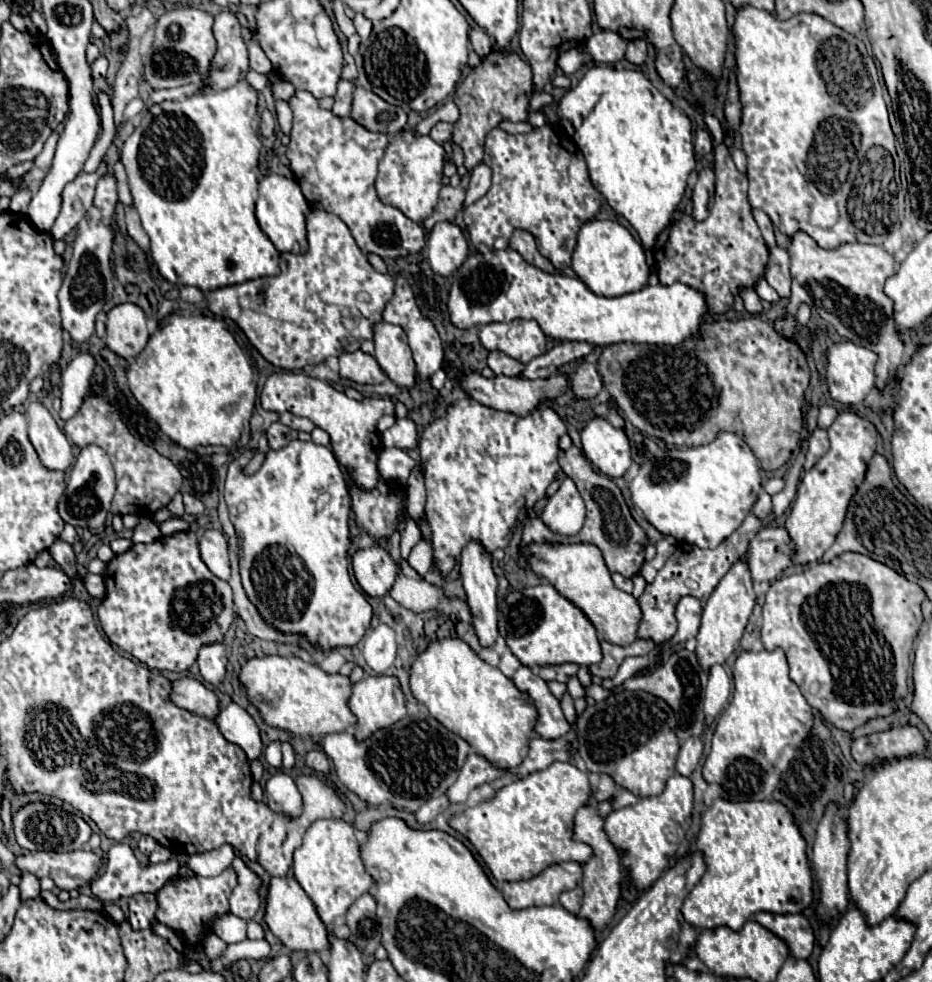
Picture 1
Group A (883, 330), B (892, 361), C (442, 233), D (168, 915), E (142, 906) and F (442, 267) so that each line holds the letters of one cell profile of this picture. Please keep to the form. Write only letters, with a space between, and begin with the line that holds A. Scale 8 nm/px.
A B
C F
D
E

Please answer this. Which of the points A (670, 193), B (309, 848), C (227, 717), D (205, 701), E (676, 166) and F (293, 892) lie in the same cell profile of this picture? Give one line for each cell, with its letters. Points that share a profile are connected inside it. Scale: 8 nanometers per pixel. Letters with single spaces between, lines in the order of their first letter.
A E
B
C
D
F

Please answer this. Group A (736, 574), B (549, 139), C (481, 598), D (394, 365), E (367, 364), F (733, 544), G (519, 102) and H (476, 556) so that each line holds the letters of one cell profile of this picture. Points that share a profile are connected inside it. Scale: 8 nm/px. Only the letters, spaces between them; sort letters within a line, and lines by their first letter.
A
B
C H
D
E
F
G

